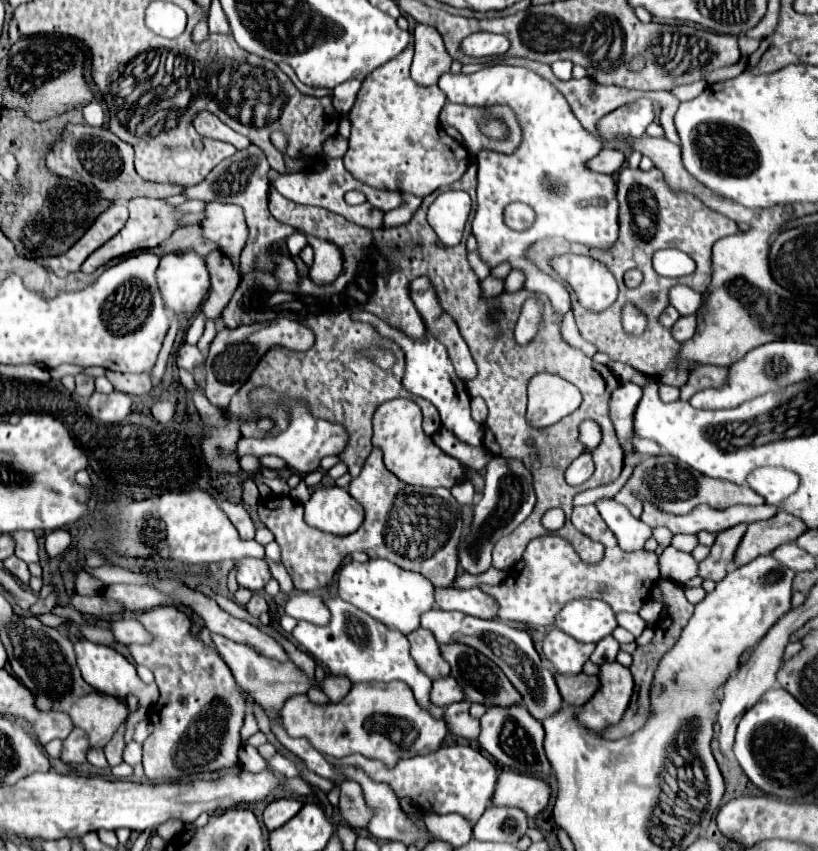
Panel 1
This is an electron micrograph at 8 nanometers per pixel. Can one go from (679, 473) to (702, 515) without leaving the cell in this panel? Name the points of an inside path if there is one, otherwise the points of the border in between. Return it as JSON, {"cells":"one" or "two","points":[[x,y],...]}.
{"cells":"two","points":[[644,510],[645,503],[652,503],[662,512],[686,515],[700,504],[708,504],[712,508],[723,510],[735,505],[760,505],[765,503]]}

